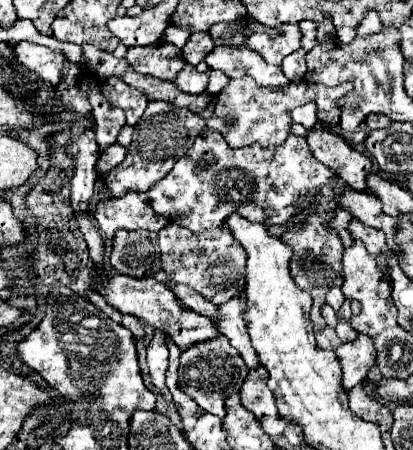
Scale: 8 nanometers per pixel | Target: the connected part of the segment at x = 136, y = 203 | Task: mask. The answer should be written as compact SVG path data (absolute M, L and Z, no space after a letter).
M128 192L122 198L102 198L96 204L94 220L98 230L108 238L114 238L118 230L148 230L156 234L168 224L164 216L148 206L146 194L136 192Z

